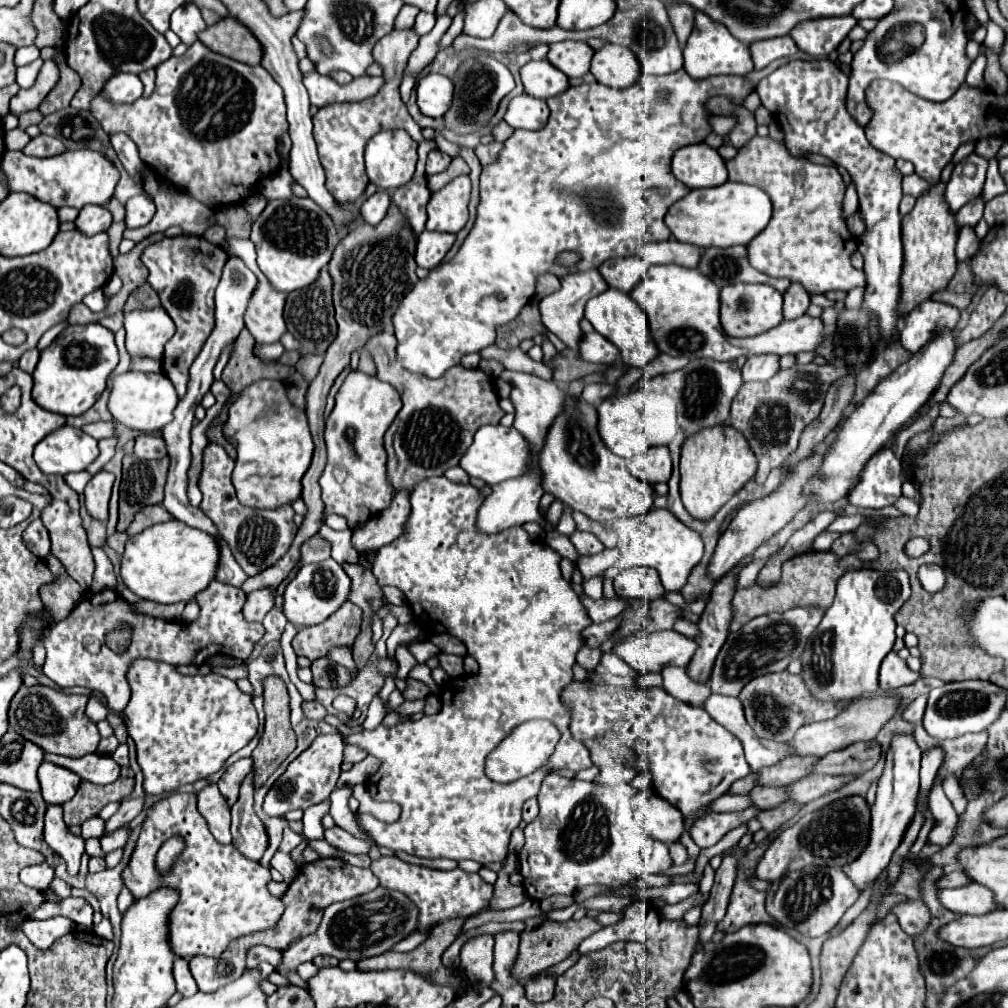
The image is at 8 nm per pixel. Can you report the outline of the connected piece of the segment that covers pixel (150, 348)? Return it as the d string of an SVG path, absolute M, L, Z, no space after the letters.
M162 307L134 309L126 313L126 349L130 355L162 359L166 341L174 335L174 321Z

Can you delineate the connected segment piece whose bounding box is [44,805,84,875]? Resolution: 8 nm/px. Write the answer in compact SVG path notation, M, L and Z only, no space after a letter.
M48 805L44 839L58 855L62 855L66 861L72 861L72 873L76 875L80 867L80 855L84 853L84 839L68 831L66 823L62 821L62 805Z

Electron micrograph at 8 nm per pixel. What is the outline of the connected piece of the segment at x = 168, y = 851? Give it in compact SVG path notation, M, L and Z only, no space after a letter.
M170 837L156 855L156 871L168 875L182 851L184 851L184 841L180 837Z

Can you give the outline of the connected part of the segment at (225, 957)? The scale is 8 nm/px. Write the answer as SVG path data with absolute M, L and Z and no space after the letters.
M228 947L220 957L196 955L190 959L190 971L200 991L216 991L236 981L246 969L246 949Z

